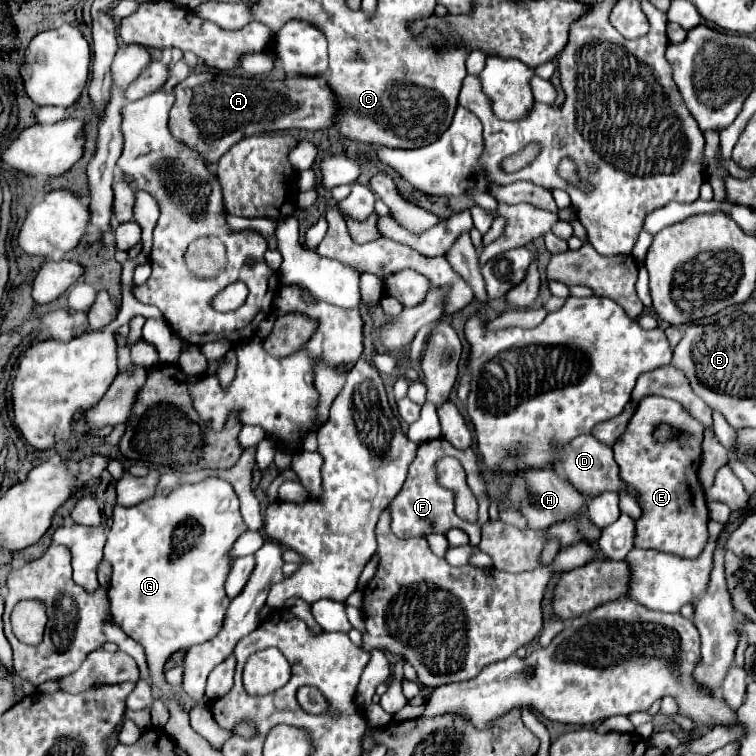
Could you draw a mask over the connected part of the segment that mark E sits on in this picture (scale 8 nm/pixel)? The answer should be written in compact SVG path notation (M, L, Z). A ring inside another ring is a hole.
M644 397L638 403L636 413L632 415L632 419L628 421L626 431L618 437L618 441L614 443L614 459L620 467L620 479L636 491L636 501L642 509L642 515L634 521L636 529L634 529L634 547L640 549L656 549L660 553L670 553L676 557L684 557L684 559L696 559L706 543L708 543L708 531L706 531L706 523L708 523L708 507L706 507L706 497L704 497L704 489L700 487L698 481L698 467L700 467L700 455L702 455L702 439L704 439L704 427L692 419L684 407L672 399L666 397ZM660 425L668 425L676 431L676 435L668 441L658 441L654 437L654 431Z

